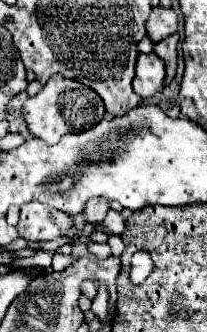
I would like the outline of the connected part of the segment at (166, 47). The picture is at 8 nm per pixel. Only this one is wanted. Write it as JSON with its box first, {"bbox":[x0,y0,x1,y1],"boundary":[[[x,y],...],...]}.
{"bbox":[153,34,179,84],"boundary":[[[171,34],[165,40],[157,42],[153,52],[165,62],[167,68],[167,84],[171,82],[171,78],[175,76],[175,68],[177,68],[177,44],[179,44],[179,34]]]}

